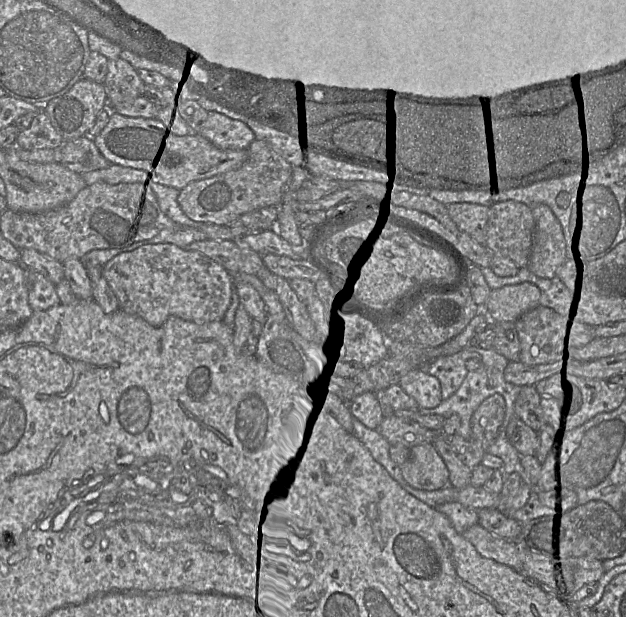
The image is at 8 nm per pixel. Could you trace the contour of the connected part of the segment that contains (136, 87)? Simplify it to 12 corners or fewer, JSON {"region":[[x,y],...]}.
{"region":[[120,58],[108,60],[106,109],[134,100],[144,85]]}

